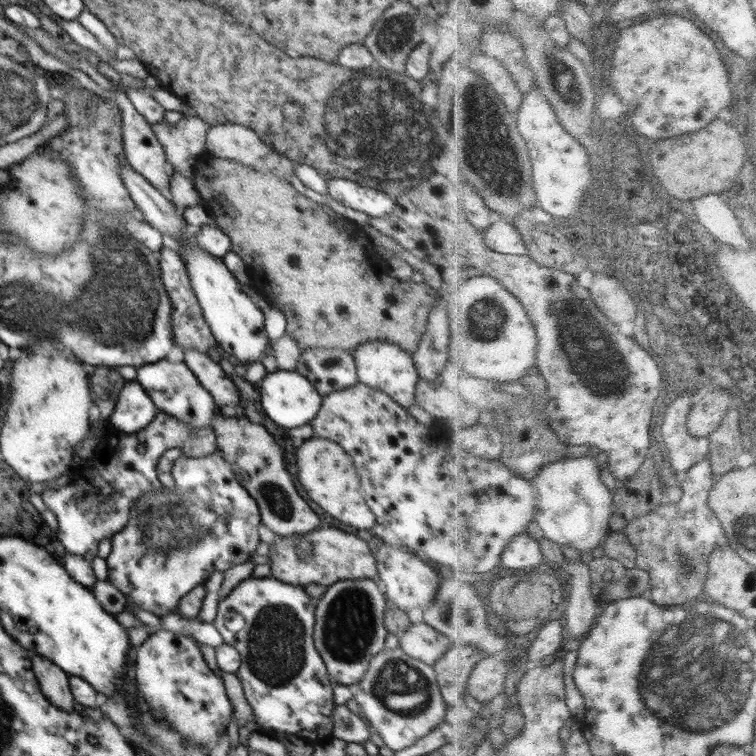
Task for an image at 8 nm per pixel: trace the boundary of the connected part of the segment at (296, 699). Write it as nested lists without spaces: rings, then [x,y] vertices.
[[[250,576],[233,588],[224,600],[219,602],[213,626],[222,636],[225,644],[240,653],[241,664],[235,673],[240,680],[244,696],[252,707],[255,721],[270,733],[300,732],[308,728],[326,730],[333,728],[332,715],[334,681],[329,676],[320,653],[313,642],[315,626],[315,600],[296,586],[274,577]]]

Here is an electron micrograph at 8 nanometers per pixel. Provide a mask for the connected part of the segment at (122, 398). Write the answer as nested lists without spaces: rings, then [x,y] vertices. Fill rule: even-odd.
[[[136,381],[126,382],[121,388],[108,424],[125,433],[146,428],[156,417],[157,407],[151,396]]]

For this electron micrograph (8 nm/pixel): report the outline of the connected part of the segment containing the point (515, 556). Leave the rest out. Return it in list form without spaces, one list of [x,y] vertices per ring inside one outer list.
[[[528,532],[515,536],[503,554],[504,564],[508,568],[516,568],[516,570],[538,568],[544,560],[546,559],[542,554],[539,540]]]

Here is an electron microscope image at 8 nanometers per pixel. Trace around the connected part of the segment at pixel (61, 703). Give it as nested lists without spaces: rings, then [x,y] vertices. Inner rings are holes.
[[[31,654],[30,659],[39,687],[49,702],[63,711],[74,711],[75,698],[70,692],[68,675],[43,656]]]

